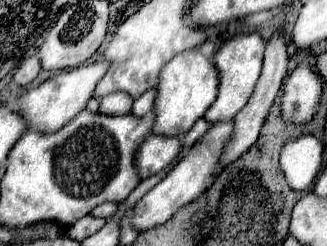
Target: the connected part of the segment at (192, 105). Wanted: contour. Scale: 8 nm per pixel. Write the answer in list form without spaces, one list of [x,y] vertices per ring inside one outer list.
[[[199,49],[183,51],[181,55],[175,55],[159,75],[159,87],[157,87],[157,99],[155,99],[155,125],[153,133],[161,135],[185,135],[197,119],[205,115],[205,111],[211,107],[213,99],[217,97],[219,87],[219,75],[215,63],[201,55]]]

